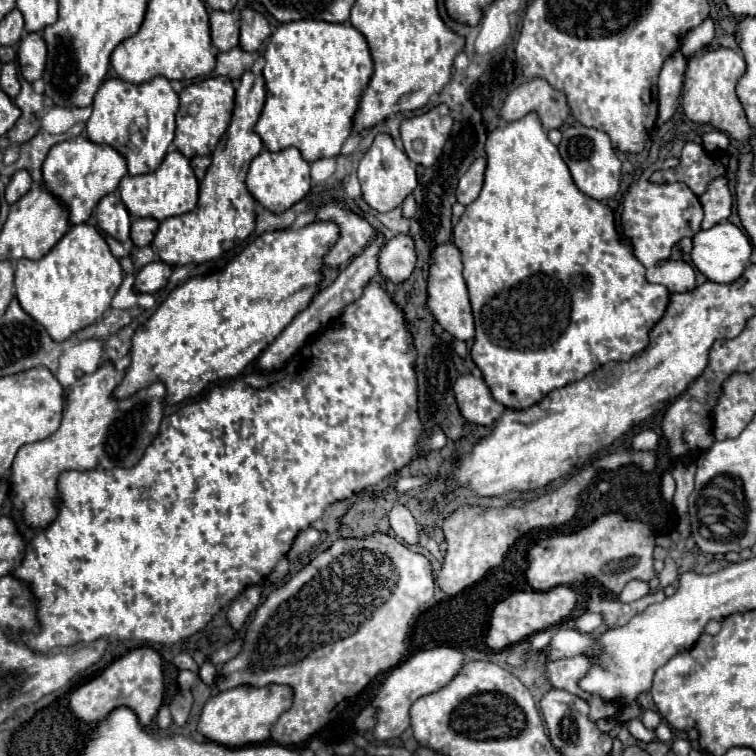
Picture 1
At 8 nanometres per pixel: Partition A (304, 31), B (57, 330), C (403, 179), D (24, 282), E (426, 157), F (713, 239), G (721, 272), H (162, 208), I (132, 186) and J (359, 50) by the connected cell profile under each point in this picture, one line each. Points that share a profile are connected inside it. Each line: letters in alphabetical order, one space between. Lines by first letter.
A J
B D
C
E
F G
H I

